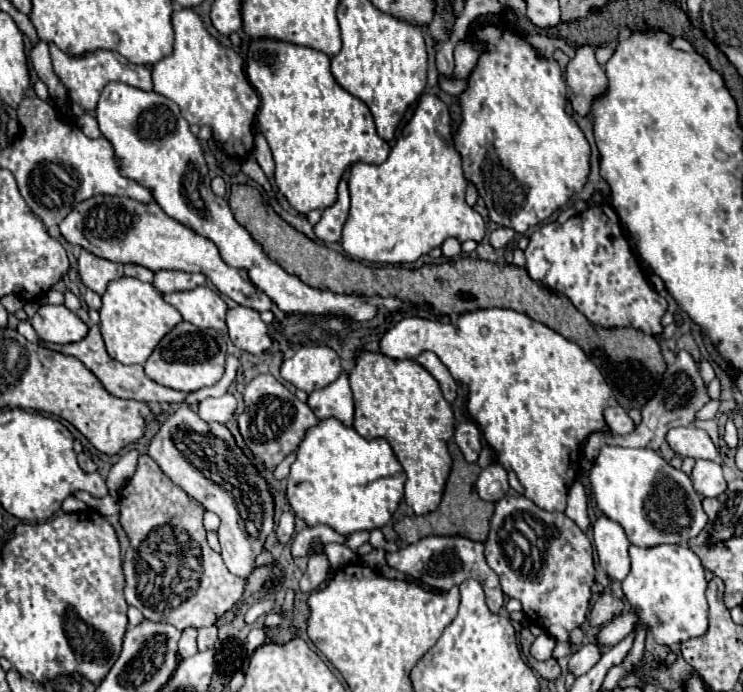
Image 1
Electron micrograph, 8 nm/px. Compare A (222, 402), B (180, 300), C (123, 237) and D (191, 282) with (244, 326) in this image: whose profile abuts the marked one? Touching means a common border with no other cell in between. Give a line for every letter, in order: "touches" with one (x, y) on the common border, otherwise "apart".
A: apart
B: touches (225, 318)
C: touches (250, 307)
D: apart

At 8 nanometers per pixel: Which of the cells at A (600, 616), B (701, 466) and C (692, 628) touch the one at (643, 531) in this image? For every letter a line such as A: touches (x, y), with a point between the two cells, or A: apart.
A: apart
B: touches (694, 488)
C: touches (658, 544)

